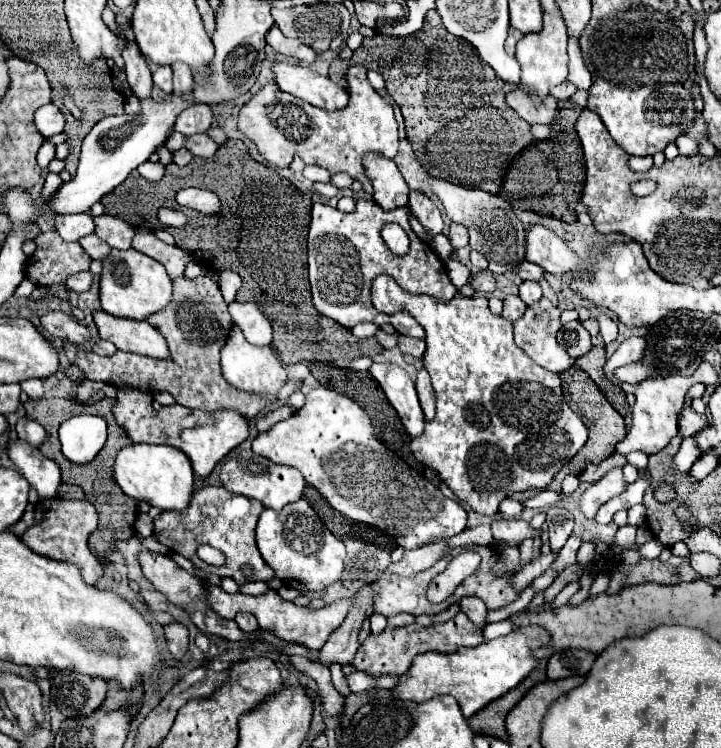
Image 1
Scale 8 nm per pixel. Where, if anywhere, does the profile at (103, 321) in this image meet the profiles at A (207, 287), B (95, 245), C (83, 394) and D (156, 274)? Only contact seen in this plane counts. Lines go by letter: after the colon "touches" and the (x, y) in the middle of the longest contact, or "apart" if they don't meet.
A: touches (149, 355)
B: apart
C: apart
D: touches (121, 316)

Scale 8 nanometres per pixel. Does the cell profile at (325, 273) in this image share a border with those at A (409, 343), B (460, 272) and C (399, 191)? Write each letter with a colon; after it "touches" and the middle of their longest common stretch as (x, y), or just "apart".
A: touches (411, 337)
B: touches (448, 275)
C: touches (385, 209)

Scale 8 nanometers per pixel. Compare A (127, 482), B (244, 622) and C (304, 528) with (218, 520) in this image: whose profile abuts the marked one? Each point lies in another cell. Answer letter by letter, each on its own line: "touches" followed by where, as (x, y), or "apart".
A: touches (183, 509)
B: apart
C: touches (258, 548)

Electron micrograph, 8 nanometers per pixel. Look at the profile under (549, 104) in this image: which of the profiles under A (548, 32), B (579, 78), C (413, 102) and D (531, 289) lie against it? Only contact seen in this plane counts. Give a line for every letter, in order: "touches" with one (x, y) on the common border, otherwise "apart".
A: touches (533, 93)
B: apart
C: touches (513, 109)
D: apart

